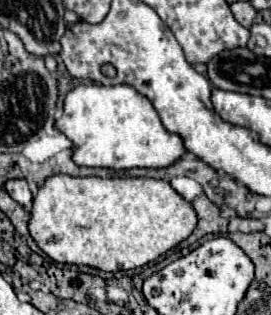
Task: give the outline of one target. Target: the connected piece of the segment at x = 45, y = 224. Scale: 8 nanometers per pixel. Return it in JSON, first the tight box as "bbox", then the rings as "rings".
{"bbox":[30,175,194,271],"rings":[[[54,175],[34,197],[30,235],[54,261],[90,265],[102,271],[142,267],[192,235],[194,207],[168,181],[150,177],[70,177]]]}

